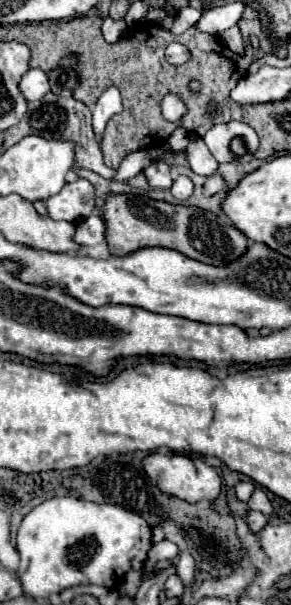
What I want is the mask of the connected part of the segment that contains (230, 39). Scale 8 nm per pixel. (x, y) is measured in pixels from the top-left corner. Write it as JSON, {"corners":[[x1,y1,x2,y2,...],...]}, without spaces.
{"corners":[[235,26,235,28,231,28,231,30,225,30,219,38,221,38,221,42,223,42,229,50,233,50,233,52,237,52,237,54,241,54,241,52,243,52,241,32,239,32,239,28,237,28,237,26]]}

